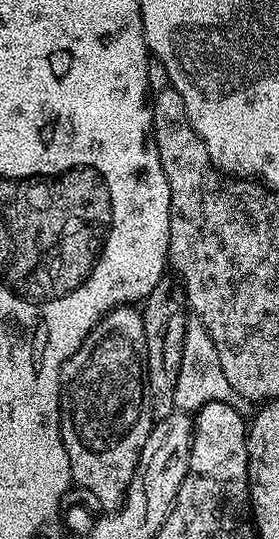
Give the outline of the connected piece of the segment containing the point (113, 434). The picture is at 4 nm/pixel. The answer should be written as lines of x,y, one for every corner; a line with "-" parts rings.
119,306
88,333
88,339
66,360
60,373
60,431
70,456
72,481
85,495
97,498
104,508
119,508
140,463
140,453
154,425
148,395
148,357
144,315
132,306

